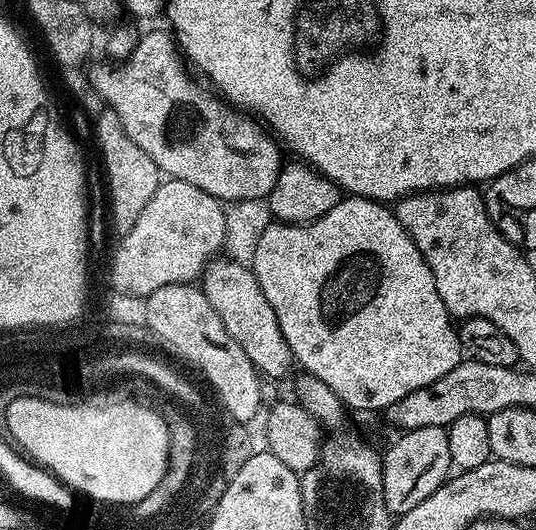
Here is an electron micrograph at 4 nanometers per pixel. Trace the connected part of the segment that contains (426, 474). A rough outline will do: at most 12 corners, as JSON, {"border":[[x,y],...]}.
{"border":[[447,429],[402,432],[382,454],[390,514],[442,486],[452,463]]}

